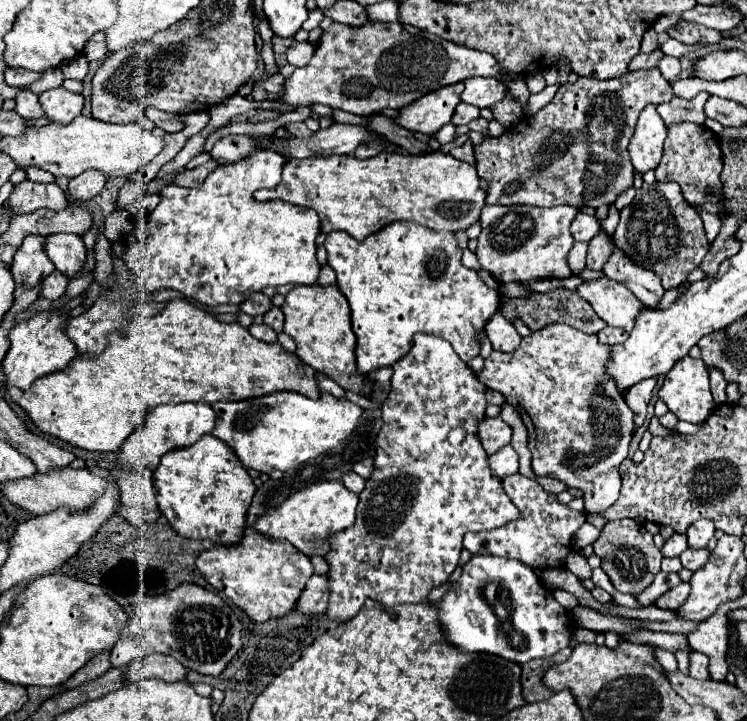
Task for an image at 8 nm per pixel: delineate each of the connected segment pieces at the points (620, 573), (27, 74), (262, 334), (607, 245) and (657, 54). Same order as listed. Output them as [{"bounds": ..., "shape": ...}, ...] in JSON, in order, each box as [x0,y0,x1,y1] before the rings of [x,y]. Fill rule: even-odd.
[{"bounds":[594,518,662,594],"shape":[[[624,518],[608,522],[600,534],[600,538],[594,542],[594,552],[602,558],[602,570],[608,574],[614,588],[626,594],[636,594],[640,588],[646,588],[652,582],[652,576],[660,572],[662,554],[658,546],[652,540],[652,534],[638,522]]]},{"bounds":[4,68,40,88],"shape":[[[8,68],[4,76],[6,76],[6,84],[16,86],[16,88],[24,88],[24,86],[28,86],[40,78],[38,72],[24,70],[24,68]]]},{"bounds":[248,324,276,342],"shape":[[[252,324],[248,328],[248,332],[256,338],[256,340],[262,340],[262,342],[276,342],[276,332],[266,326],[266,324]]]},{"bounds":[586,232,614,270],"shape":[[[598,232],[598,236],[592,238],[588,244],[586,268],[600,270],[604,266],[604,262],[608,260],[608,254],[612,254],[612,248],[614,248],[614,242],[604,232]]]},{"bounds":[628,50,662,72],"shape":[[[654,50],[652,54],[636,54],[630,64],[628,64],[628,72],[634,72],[634,70],[650,70],[658,64],[658,60],[662,58],[662,50]]]}]

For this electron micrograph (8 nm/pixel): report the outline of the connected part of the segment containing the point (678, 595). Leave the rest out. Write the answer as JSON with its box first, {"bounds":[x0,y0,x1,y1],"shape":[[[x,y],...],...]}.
{"bounds":[654,582,690,610],"shape":[[[682,582],[676,588],[672,588],[666,594],[662,594],[654,604],[658,608],[662,608],[662,610],[676,610],[688,598],[688,592],[690,592],[690,584]]]}

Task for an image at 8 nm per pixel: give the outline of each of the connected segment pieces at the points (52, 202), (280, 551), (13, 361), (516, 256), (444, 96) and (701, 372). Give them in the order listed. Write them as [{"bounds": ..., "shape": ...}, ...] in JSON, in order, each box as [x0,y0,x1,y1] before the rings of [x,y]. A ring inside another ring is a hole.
[{"bounds":[8,178,68,214],"shape":[[[26,178],[24,182],[14,186],[12,196],[8,198],[8,204],[16,214],[28,214],[38,208],[62,210],[64,206],[68,206],[68,200],[64,190],[56,182],[40,184]]]},{"bounds":[196,528,314,622],"shape":[[[246,528],[244,540],[236,546],[214,546],[196,558],[196,568],[222,596],[232,600],[254,622],[288,616],[314,574],[310,558],[298,552],[292,544],[268,540],[260,532]]]},{"bounds":[2,310,78,390],"shape":[[[50,310],[50,312],[40,312],[30,320],[16,324],[10,330],[8,334],[10,348],[2,360],[2,372],[6,374],[7,385],[27,390],[34,380],[44,374],[64,370],[78,356],[76,346],[68,340],[68,336],[64,336],[64,324],[66,324],[66,314]]]},{"bounds":[476,206,580,284],"shape":[[[484,206],[480,214],[482,232],[476,256],[500,284],[530,282],[540,278],[568,278],[568,252],[574,244],[570,224],[580,210],[572,206],[534,208],[534,206]]]},{"bounds":[394,82,464,134],"shape":[[[462,82],[452,84],[414,100],[412,104],[398,110],[394,122],[410,132],[436,134],[444,124],[450,122],[454,108],[460,104],[460,92],[464,90],[462,86]]]},{"bounds":[658,356,716,424],"shape":[[[686,356],[684,360],[678,360],[674,364],[672,372],[668,372],[664,376],[664,382],[658,390],[658,396],[678,420],[684,420],[690,424],[704,422],[710,416],[710,412],[716,408],[712,394],[710,394],[710,380],[708,380],[706,364],[702,360],[694,360],[690,356]]]}]

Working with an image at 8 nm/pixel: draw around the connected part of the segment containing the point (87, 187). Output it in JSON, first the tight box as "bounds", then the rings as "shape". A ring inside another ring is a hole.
{"bounds":[68,170,106,202],"shape":[[[88,170],[88,172],[82,172],[80,176],[70,180],[68,194],[72,196],[74,202],[88,202],[102,192],[104,184],[106,184],[106,180],[104,180],[102,172]]]}

